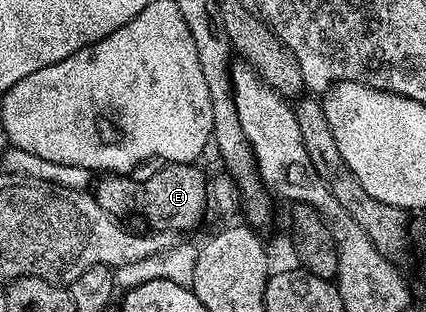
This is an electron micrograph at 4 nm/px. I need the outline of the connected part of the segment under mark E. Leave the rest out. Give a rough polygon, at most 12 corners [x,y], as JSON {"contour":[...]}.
{"contour":[[163,163],[146,184],[106,174],[92,195],[115,218],[135,208],[177,234],[208,212],[197,163]]}

